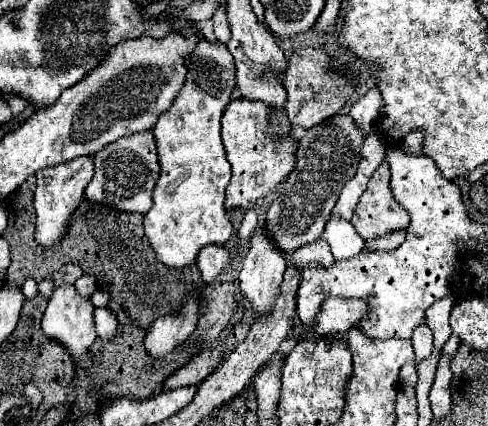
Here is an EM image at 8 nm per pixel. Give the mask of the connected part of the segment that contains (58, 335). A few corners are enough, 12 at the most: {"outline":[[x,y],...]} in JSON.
{"outline":[[54,289],[42,331],[78,367],[90,367],[96,341],[90,297]]}

